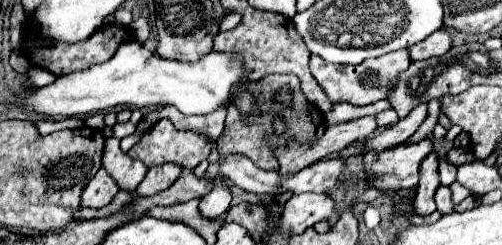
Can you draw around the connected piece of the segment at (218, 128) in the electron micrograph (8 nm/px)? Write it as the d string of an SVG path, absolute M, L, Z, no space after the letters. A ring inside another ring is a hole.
M164 107L162 111L154 111L154 113L146 115L146 119L152 119L152 121L158 121L162 117L168 117L178 129L208 135L216 143L218 137L224 133L226 111L214 111L212 115L202 115L202 117L200 115L198 117L186 117L180 111L176 111L174 107Z

